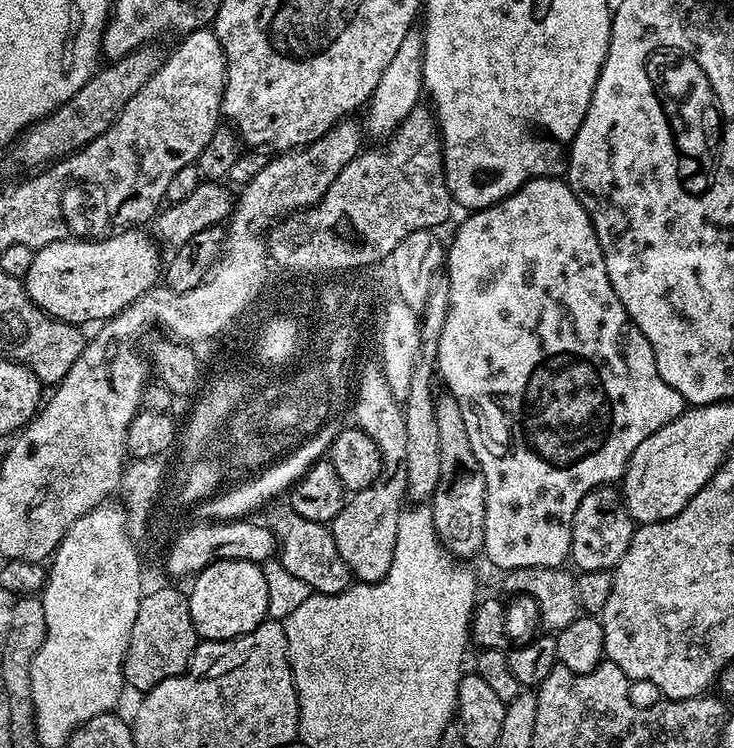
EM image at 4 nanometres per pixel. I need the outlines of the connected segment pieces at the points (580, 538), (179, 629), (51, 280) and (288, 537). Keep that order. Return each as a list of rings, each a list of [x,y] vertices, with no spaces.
[[[605,486],[590,490],[590,494],[586,494],[586,498],[582,498],[582,502],[578,502],[578,510],[574,514],[572,550],[570,553],[571,563],[576,563],[575,567],[582,572],[589,572],[590,570],[606,572],[615,569],[616,563],[620,561],[622,554],[626,554],[626,550],[630,546],[633,531],[634,521],[632,516],[626,510],[623,495],[615,487]]]
[[[156,588],[151,592],[152,589],[140,598],[124,655],[124,683],[129,689],[137,688],[140,694],[158,686],[158,682],[166,682],[166,678],[182,676],[198,643],[187,595],[176,588]]]
[[[123,229],[106,237],[85,238],[82,240],[59,240],[50,242],[50,246],[35,249],[36,257],[30,262],[30,270],[24,275],[24,288],[34,303],[43,312],[56,320],[65,320],[68,324],[84,326],[87,320],[103,322],[138,299],[157,283],[158,272],[162,270],[160,251],[157,241],[145,229]]]
[[[286,502],[271,505],[268,510],[264,524],[276,538],[278,561],[283,568],[293,576],[302,578],[315,593],[338,594],[353,583],[354,577],[342,562],[332,531],[327,525],[303,519]]]

